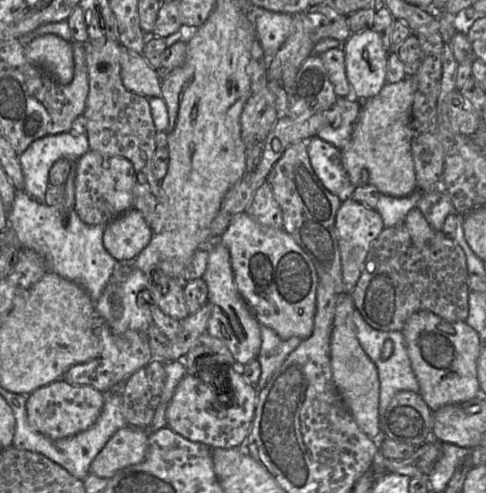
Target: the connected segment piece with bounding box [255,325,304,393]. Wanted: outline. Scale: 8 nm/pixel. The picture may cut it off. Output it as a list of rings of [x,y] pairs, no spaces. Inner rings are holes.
[[[264,325],[260,326],[260,332],[262,342],[257,359],[260,363],[261,375],[255,386],[257,393],[265,387],[288,355],[304,340],[297,336],[281,339],[275,331]]]

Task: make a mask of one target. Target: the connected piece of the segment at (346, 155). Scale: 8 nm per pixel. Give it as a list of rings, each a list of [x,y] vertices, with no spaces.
[[[414,79],[386,83],[380,92],[360,104],[349,143],[341,150],[342,164],[354,187],[375,186],[383,195],[405,197],[417,189],[412,158],[411,116]]]

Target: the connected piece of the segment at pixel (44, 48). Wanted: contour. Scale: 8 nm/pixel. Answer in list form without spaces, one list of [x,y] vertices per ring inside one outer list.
[[[54,34],[35,38],[24,46],[26,58],[62,85],[74,77],[73,43]]]

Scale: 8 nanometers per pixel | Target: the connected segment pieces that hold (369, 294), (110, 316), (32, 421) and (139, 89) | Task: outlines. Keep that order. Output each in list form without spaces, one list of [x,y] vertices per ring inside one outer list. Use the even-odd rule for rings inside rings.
[[[403,222],[382,230],[371,244],[360,278],[351,292],[355,308],[372,328],[380,331],[402,331],[408,318],[421,310],[430,311],[449,323],[465,321],[469,312],[469,286],[466,256],[463,249],[442,231],[423,245],[415,245]]]
[[[117,263],[109,283],[104,288],[100,298],[95,302],[95,311],[96,314],[106,320],[109,328],[115,334],[121,334],[127,330],[146,332],[152,324],[152,304],[154,303],[148,289],[146,275],[134,267],[122,269]]]
[[[62,378],[40,387],[27,396],[26,412],[30,427],[50,438],[62,439],[90,428],[98,420],[105,395],[93,387],[71,385]]]
[[[121,47],[121,79],[124,87],[137,95],[161,97],[161,81],[142,54]]]

